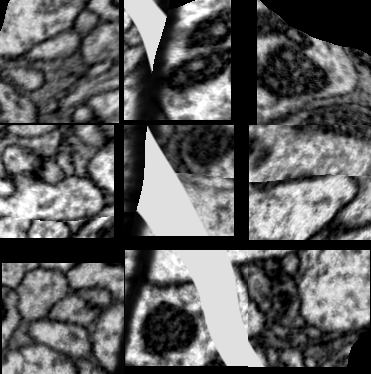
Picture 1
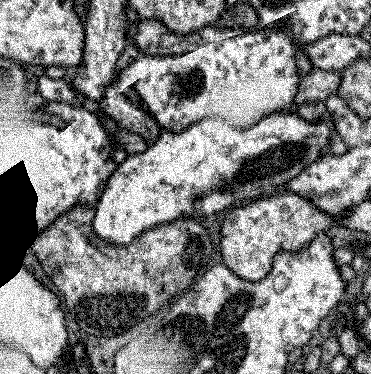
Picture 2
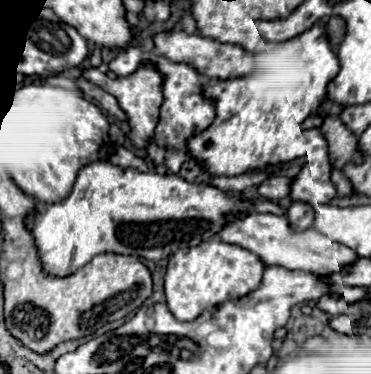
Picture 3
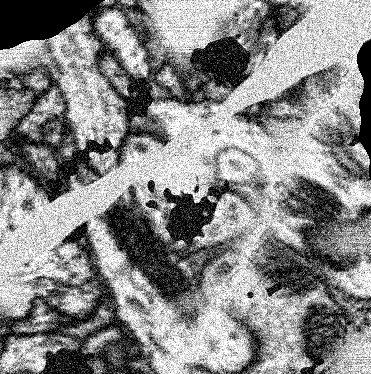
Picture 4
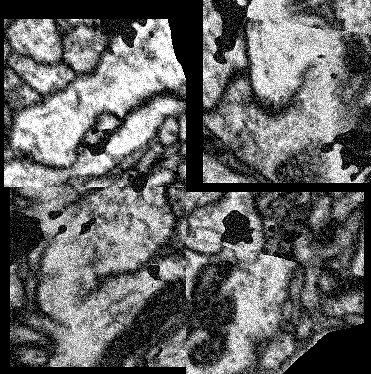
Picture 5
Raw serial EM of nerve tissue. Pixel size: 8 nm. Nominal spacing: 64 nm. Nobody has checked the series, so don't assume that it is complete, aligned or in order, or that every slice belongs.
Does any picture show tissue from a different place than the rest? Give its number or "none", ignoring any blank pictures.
none

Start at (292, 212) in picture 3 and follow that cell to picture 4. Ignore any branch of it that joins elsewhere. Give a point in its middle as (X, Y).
(53, 131)

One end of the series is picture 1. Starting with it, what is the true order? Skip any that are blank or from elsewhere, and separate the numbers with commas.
1, 2, 5, 4, 3

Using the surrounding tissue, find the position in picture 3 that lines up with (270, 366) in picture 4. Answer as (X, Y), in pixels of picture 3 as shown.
(37, 263)

